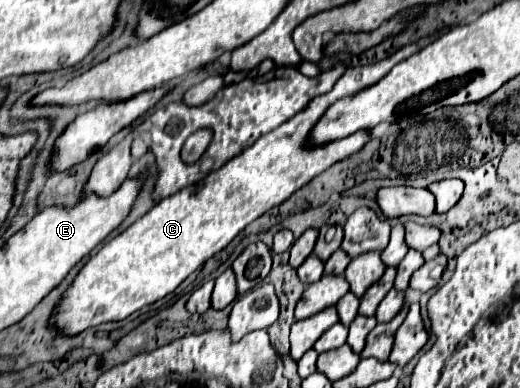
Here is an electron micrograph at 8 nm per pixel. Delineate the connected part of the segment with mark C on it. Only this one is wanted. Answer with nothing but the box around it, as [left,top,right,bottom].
[51,44,419,334]

